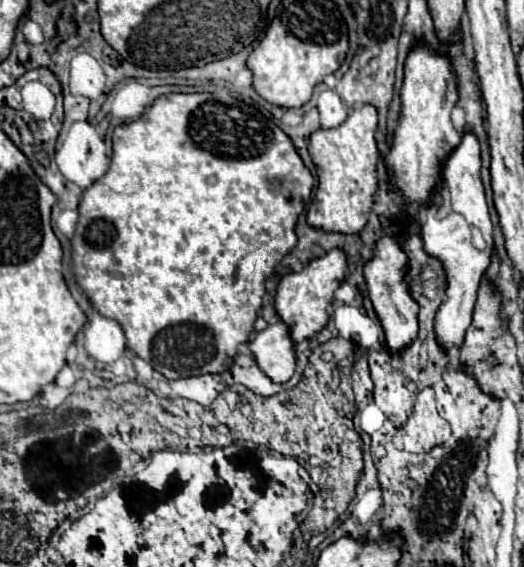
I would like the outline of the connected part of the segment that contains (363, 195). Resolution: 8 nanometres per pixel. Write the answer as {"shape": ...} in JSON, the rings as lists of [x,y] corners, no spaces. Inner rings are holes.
{"shape":[[[371,104],[351,110],[349,118],[329,130],[317,130],[309,138],[309,154],[317,168],[317,194],[309,206],[307,220],[315,228],[325,228],[325,232],[357,234],[365,228],[369,212],[377,196],[377,160],[379,150],[375,142],[377,130],[377,108]]]}

